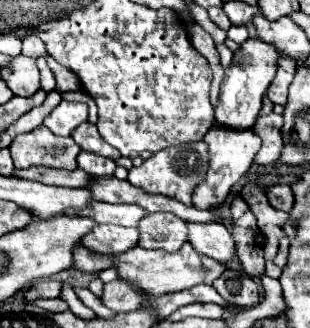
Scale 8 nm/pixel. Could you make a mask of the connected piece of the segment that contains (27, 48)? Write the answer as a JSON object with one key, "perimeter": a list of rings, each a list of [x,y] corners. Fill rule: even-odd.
{"perimeter":[[[28,34],[24,40],[22,40],[22,54],[24,56],[30,56],[30,58],[40,58],[40,56],[48,56],[46,54],[46,48],[44,48],[44,42],[34,36],[34,34]]]}

